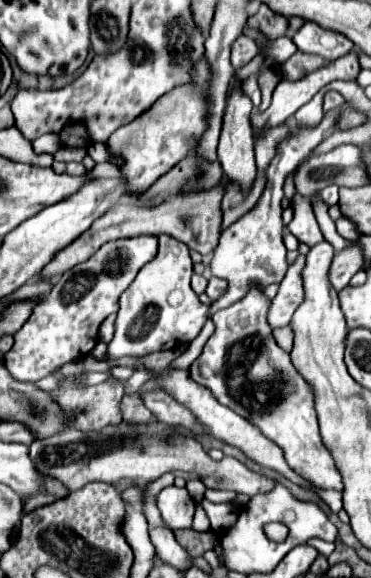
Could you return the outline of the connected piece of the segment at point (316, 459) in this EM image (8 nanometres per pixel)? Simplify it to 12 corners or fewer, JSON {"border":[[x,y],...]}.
{"border":[[256,287],[214,313],[190,377],[342,491],[314,391]]}

